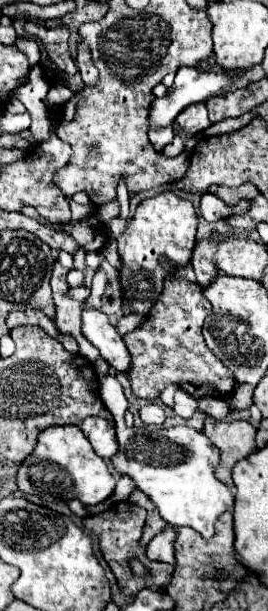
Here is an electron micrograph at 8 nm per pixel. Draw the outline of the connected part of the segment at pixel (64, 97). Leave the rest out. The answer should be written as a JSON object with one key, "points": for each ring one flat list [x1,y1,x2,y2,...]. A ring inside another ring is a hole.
{"points":[[57,84,50,87,47,99,57,106,62,106,73,96,73,92,65,85]]}

